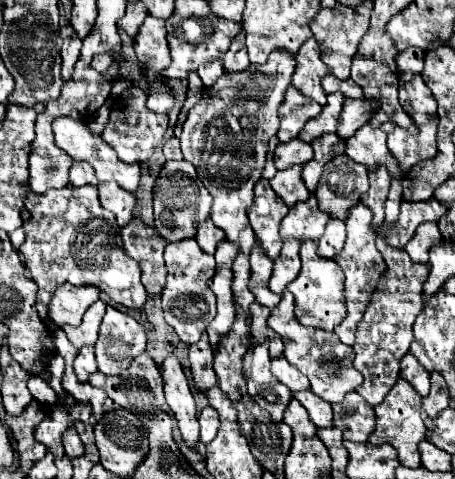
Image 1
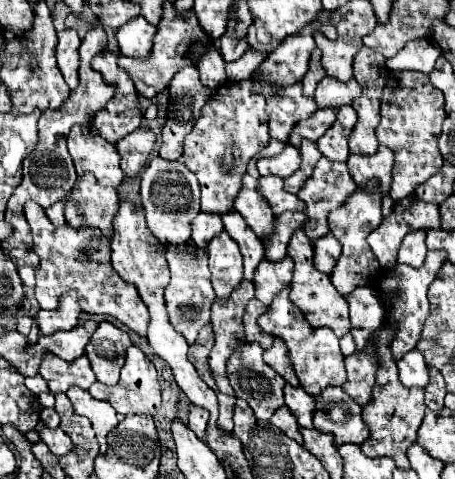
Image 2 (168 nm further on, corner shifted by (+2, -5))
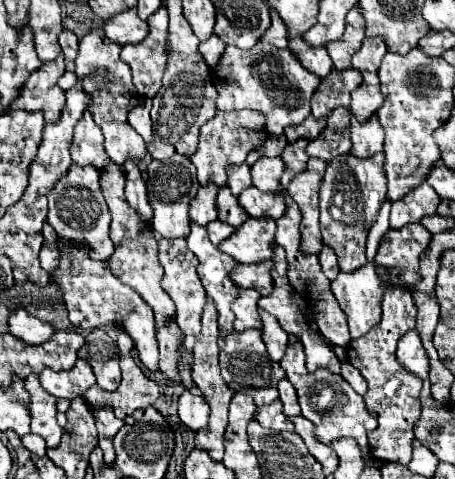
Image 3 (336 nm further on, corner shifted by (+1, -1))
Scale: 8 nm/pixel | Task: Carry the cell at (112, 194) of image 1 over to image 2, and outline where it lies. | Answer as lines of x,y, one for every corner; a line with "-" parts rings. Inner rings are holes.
91,173
79,175
65,201
65,223
73,229
93,227
105,237
111,237
111,219
117,213
119,193
113,187
103,187

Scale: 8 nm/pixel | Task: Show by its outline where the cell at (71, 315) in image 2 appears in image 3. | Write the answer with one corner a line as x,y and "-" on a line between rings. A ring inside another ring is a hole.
24,309
14,311
10,315
8,323
10,323
10,329
8,329
10,333
14,333
16,337
20,337
20,339
24,339
26,343
32,343
32,345
48,341
56,331
50,323
28,315

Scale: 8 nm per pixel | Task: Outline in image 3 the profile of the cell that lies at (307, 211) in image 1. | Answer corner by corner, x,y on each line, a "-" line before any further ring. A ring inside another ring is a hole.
246,219
218,249
234,257
238,263
258,263
274,257
274,219

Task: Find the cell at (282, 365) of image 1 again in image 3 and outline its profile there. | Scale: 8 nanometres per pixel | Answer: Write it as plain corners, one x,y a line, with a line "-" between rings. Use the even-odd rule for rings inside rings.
260,309
260,319
262,319
262,339
266,343
266,349
274,361
280,361
288,349
288,333
278,325
278,321

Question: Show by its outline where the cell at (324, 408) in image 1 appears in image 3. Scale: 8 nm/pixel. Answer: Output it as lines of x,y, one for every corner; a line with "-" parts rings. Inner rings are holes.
282,379
282,381
278,383
278,393
280,393
280,399
282,399
282,403
284,403
284,413
286,413
286,417
302,415
300,409
298,409
296,389
294,389
294,385
290,385
288,379

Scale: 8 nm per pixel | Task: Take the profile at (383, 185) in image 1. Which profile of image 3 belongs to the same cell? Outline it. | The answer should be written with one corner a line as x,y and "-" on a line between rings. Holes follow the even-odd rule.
376,115
372,119
368,119
366,123
358,123
352,117
350,135
352,135
352,151
350,153
354,153
354,157
358,157
358,159
372,157
384,149
384,145
382,145
384,129
380,127

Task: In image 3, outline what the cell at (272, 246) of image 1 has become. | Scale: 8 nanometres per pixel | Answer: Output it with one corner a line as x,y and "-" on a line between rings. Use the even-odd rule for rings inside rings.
232,165
228,169
228,187
232,191
234,197
238,197
242,193
242,189
252,185
252,177
250,177
250,167
244,165

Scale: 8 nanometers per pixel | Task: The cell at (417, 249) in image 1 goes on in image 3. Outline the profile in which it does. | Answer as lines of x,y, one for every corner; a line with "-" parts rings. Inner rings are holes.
420,223
404,225
402,229
388,229
380,241
376,263
384,265
390,273
390,283
412,287
418,279
418,261
426,245
430,245
430,231

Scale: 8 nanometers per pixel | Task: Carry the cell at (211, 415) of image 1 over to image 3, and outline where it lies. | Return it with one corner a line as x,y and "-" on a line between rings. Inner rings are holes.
184,391
180,395
178,417
188,429
200,431
202,427
206,427
208,425
208,415
210,415
210,407
208,407
208,403
202,395
194,395
190,391

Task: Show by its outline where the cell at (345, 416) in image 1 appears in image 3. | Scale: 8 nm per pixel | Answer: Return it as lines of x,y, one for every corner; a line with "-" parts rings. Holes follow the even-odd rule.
290,337
290,347
286,351
286,355
280,361
282,369
286,371
286,377
290,379
290,383
296,387
298,391
298,401
302,407
302,417
310,419
316,425
316,437
330,445
334,439
340,437
352,437
358,441
358,445
366,451
368,449
368,429
366,429
366,421
370,419
366,407
364,407
364,399
340,377
334,375
326,369
318,369
316,373
308,373
306,365
304,365
304,351
302,351
302,343
298,341
298,337

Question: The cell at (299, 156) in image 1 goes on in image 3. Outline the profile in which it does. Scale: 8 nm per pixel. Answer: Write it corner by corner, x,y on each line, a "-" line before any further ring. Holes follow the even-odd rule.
260,157
252,165
252,185
260,191
276,191
286,165
280,157

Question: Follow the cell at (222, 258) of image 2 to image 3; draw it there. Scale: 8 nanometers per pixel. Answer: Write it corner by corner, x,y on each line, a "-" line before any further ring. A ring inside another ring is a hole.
212,221
208,227
208,233
210,233
210,241
218,247
226,237
230,237
234,233
234,229
222,221

